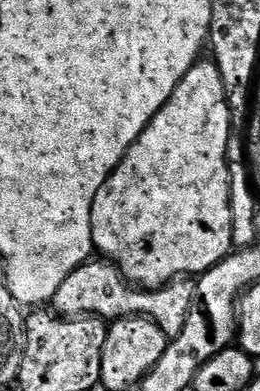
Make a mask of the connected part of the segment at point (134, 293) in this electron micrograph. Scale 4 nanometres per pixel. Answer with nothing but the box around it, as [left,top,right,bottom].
[52,259,195,339]

